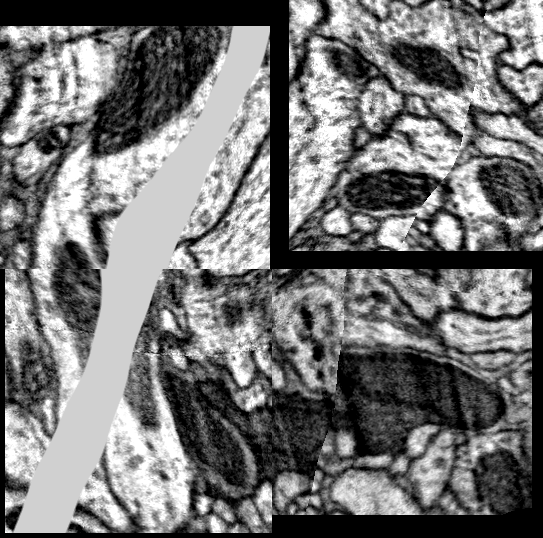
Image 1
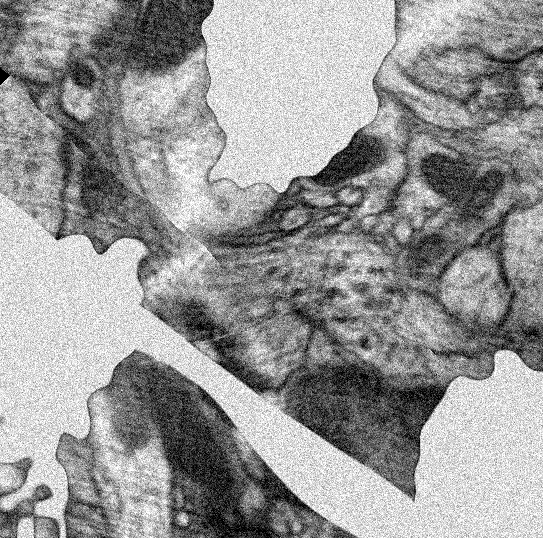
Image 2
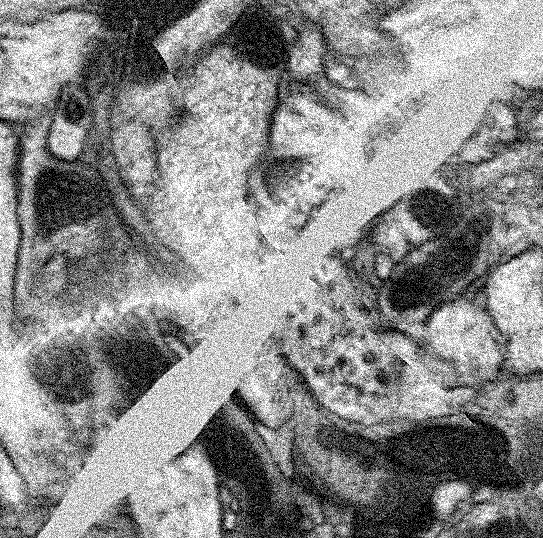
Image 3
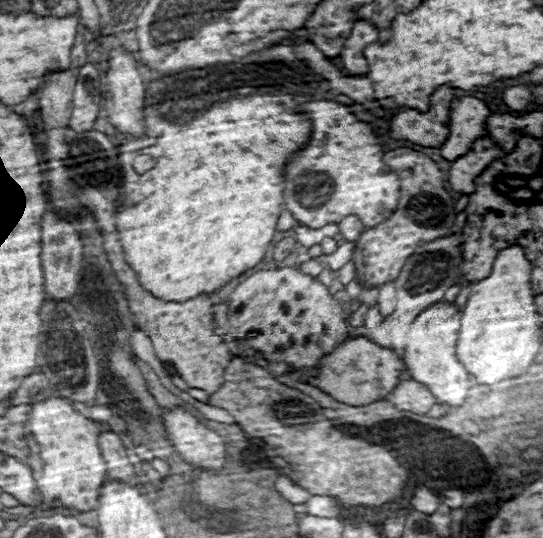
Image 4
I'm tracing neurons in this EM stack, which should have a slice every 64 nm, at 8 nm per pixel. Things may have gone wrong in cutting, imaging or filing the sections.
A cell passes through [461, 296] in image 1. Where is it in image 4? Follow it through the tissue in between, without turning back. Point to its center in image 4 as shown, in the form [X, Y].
[428, 354]

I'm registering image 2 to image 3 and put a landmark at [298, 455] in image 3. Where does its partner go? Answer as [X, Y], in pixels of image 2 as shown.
[308, 405]

